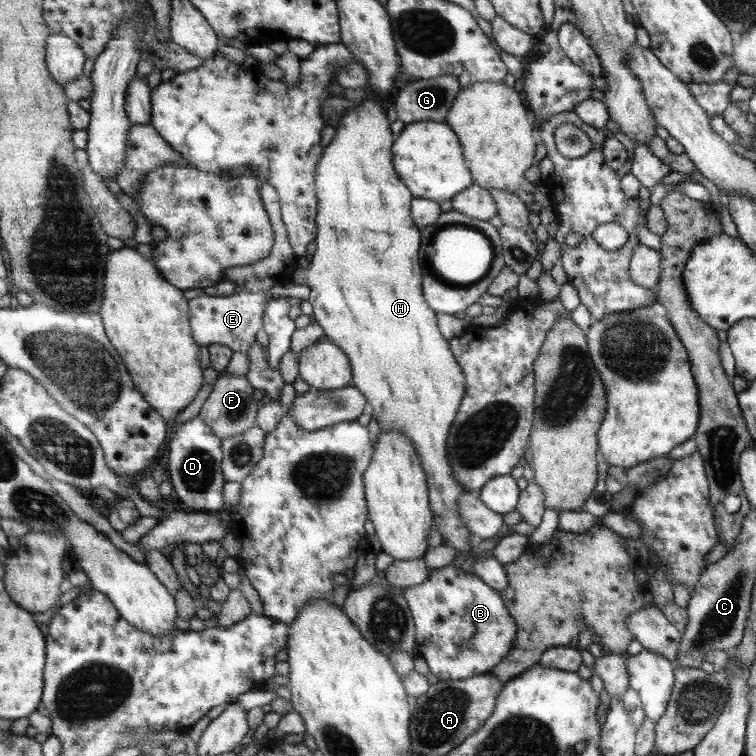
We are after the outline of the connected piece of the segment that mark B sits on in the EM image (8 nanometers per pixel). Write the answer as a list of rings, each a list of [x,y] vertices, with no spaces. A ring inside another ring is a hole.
[[[446,561],[439,569],[433,569],[423,583],[399,591],[413,618],[414,650],[424,658],[428,671],[439,681],[461,680],[488,673],[513,647],[517,634],[516,622],[509,616],[500,593],[472,573],[464,573]]]

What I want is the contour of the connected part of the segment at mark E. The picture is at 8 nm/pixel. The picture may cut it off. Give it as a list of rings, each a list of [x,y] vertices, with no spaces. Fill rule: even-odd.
[[[262,180],[259,188],[261,202],[265,212],[271,221],[272,230],[275,233],[275,242],[267,256],[254,263],[226,268],[224,278],[239,287],[239,292],[231,296],[210,297],[202,295],[197,299],[189,300],[189,325],[192,326],[192,338],[201,346],[218,344],[230,348],[232,352],[247,353],[251,344],[255,342],[255,333],[262,328],[263,310],[266,299],[263,291],[271,287],[291,282],[291,272],[295,264],[296,256],[289,246],[288,233],[281,220],[280,199],[273,185]]]

